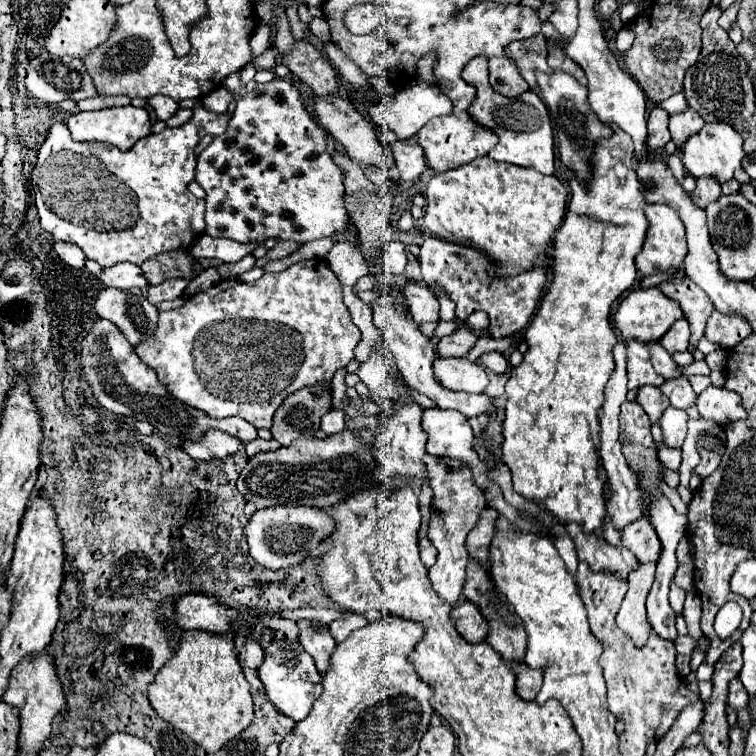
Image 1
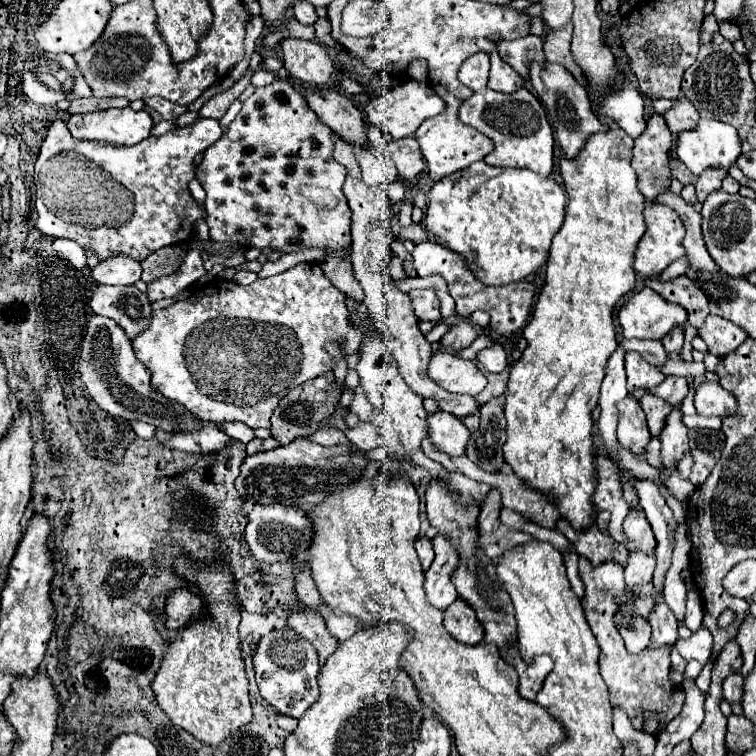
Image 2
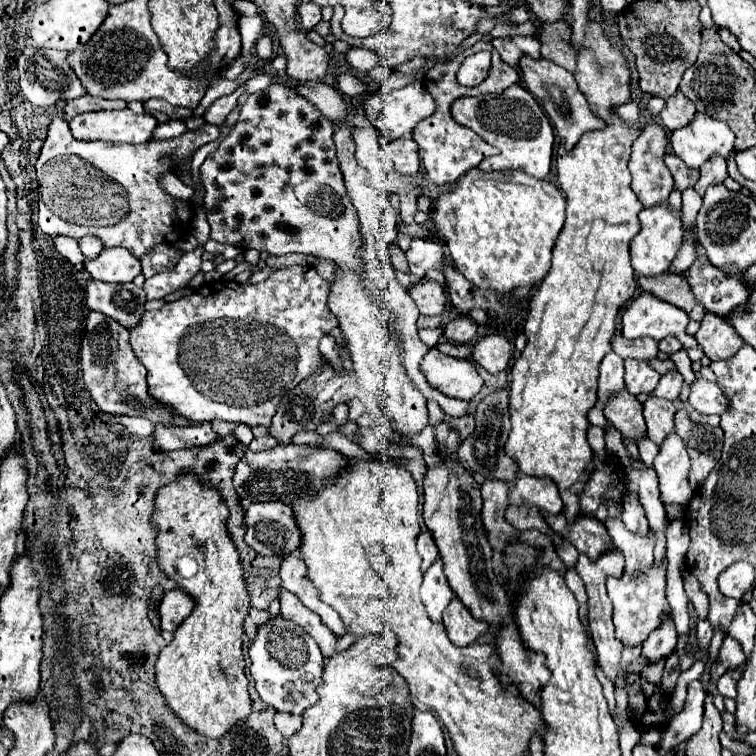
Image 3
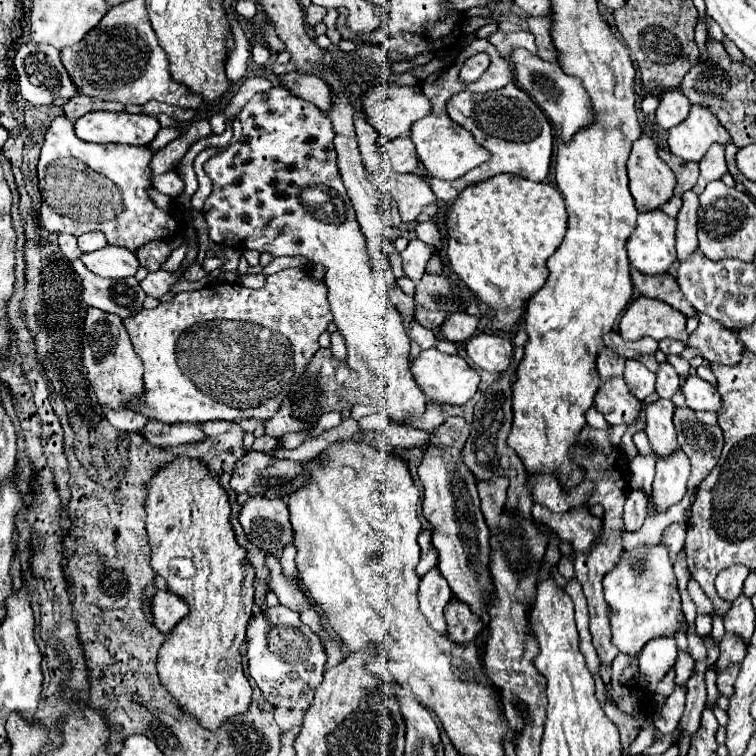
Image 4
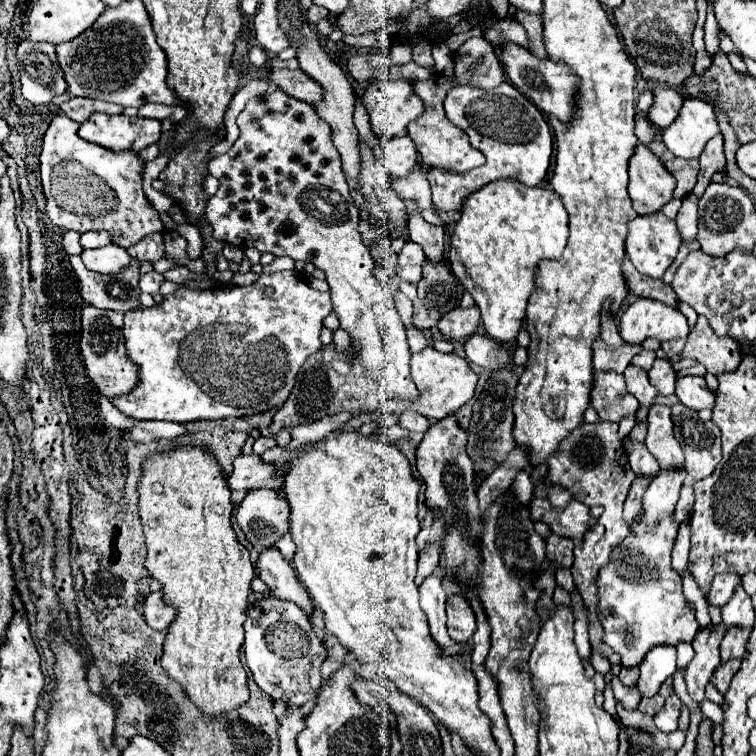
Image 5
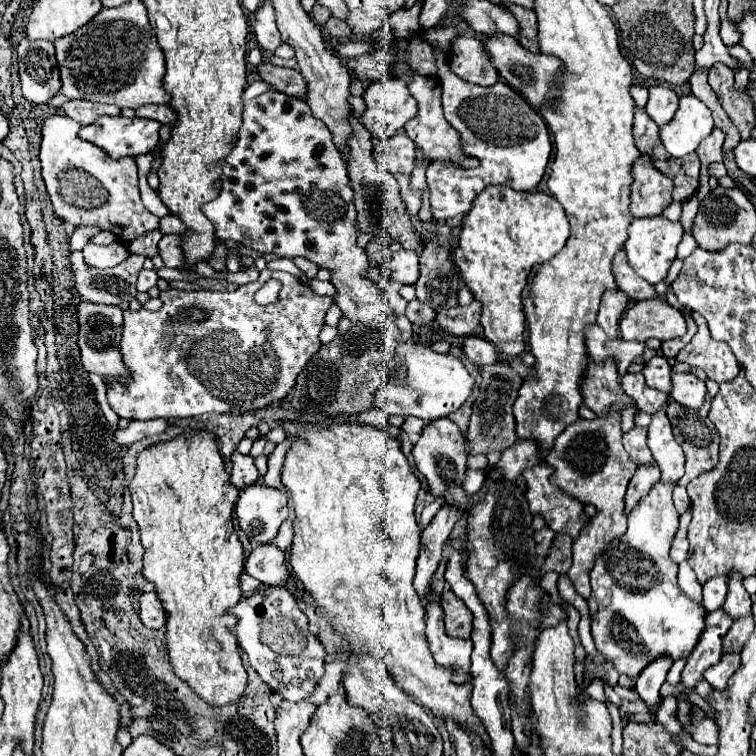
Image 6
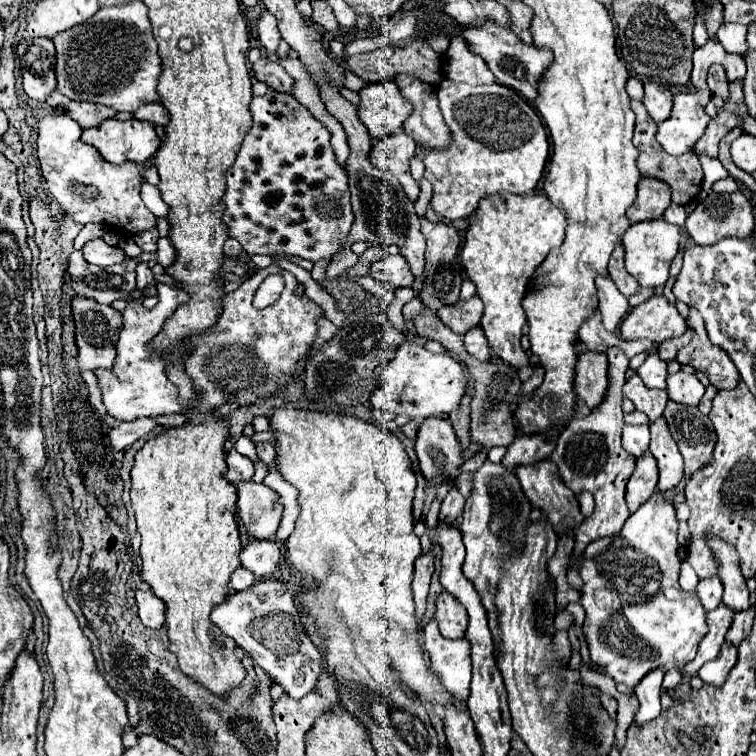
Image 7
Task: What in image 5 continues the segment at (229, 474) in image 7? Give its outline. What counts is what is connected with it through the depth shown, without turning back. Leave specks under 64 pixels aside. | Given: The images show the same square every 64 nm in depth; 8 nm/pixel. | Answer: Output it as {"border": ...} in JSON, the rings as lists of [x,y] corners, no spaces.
{"border":[[[236,456],[234,470],[228,478],[232,490],[250,492],[252,488],[272,488],[276,492],[282,490],[284,484],[284,468],[276,464],[264,464],[260,456]]]}

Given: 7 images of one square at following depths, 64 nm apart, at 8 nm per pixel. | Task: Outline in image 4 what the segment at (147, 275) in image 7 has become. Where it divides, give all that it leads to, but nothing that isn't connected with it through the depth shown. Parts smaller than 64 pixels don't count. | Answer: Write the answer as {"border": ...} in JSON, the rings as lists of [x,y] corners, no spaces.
{"border":[[[156,270],[156,272],[150,272],[142,282],[142,290],[152,296],[152,298],[160,298],[162,294],[166,294],[170,290],[170,286],[176,282],[178,278],[172,274],[172,272],[164,272],[164,270]]]}

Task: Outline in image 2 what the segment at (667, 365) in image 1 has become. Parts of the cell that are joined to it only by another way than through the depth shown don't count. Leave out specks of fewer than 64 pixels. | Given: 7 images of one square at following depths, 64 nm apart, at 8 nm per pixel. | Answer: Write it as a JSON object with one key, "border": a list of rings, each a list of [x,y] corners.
{"border":[[[623,339],[618,344],[624,352],[638,352],[646,362],[660,368],[666,362],[666,352],[660,340]]]}

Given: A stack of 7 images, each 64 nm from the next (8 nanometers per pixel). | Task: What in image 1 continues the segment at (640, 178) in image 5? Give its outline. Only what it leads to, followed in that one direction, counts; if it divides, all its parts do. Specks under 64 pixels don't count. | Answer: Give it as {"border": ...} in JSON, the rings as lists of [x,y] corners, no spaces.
{"border":[[[654,108],[648,116],[648,138],[646,146],[648,152],[662,152],[664,146],[670,142],[670,132],[668,132],[668,112],[662,108]]]}

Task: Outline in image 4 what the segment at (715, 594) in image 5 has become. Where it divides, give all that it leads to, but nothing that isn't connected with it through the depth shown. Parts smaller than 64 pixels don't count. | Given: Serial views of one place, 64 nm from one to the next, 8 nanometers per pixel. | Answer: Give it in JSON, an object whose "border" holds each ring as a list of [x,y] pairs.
{"border":[[[736,566],[736,568],[726,568],[724,572],[720,572],[716,576],[716,592],[722,600],[726,602],[732,602],[736,600],[736,596],[742,592],[742,586],[744,586],[744,580],[748,576],[748,568],[744,566]]]}

